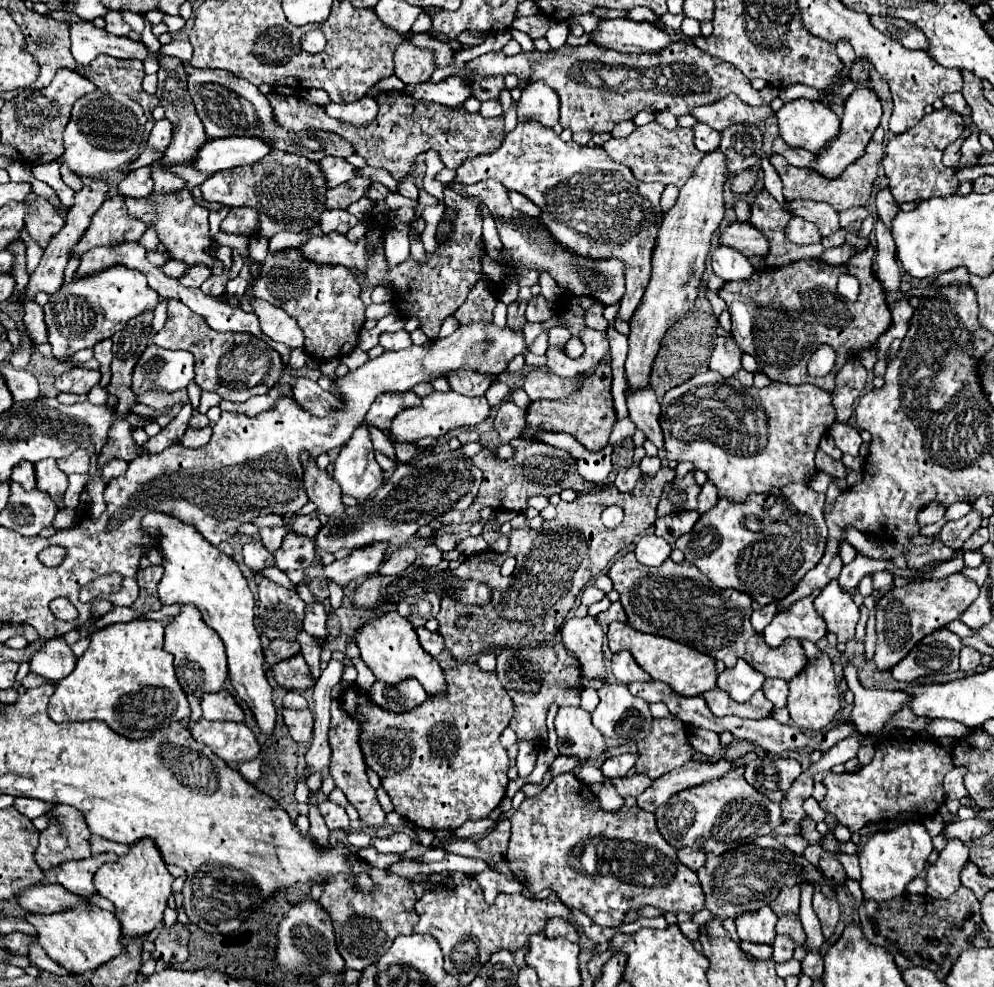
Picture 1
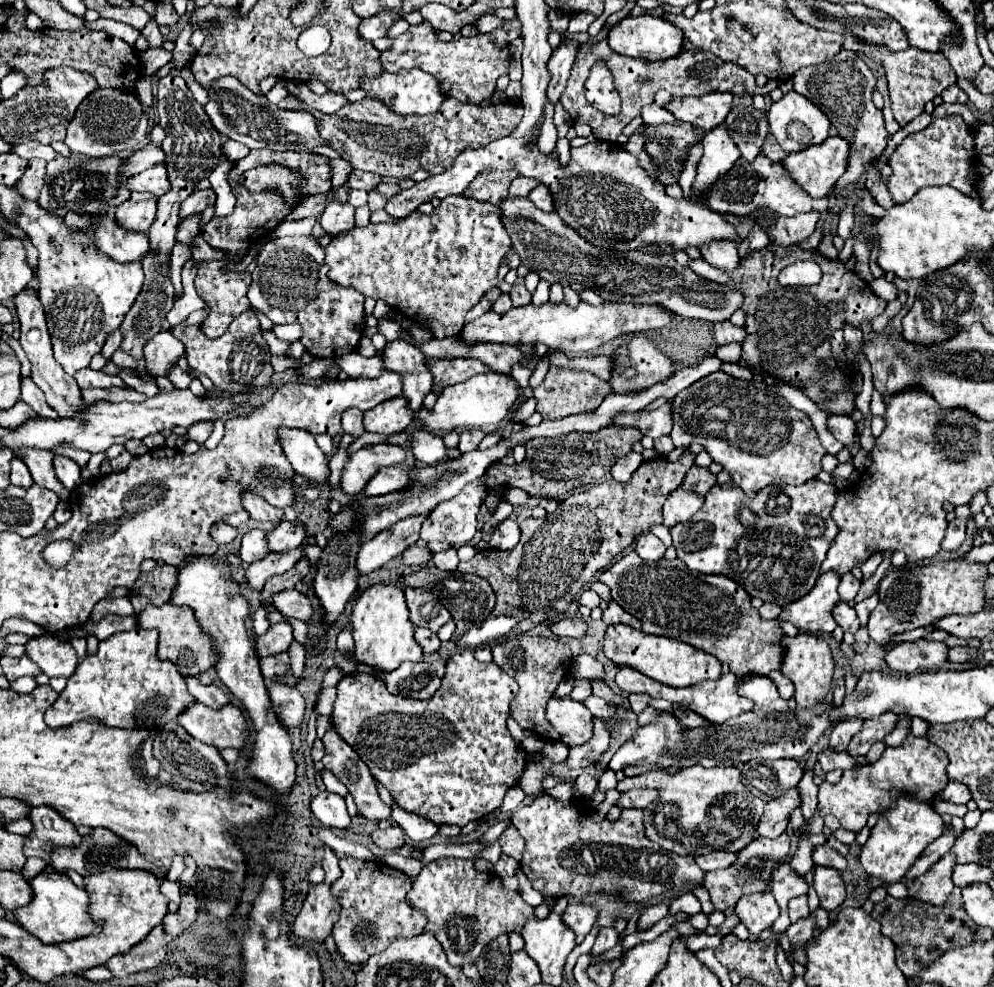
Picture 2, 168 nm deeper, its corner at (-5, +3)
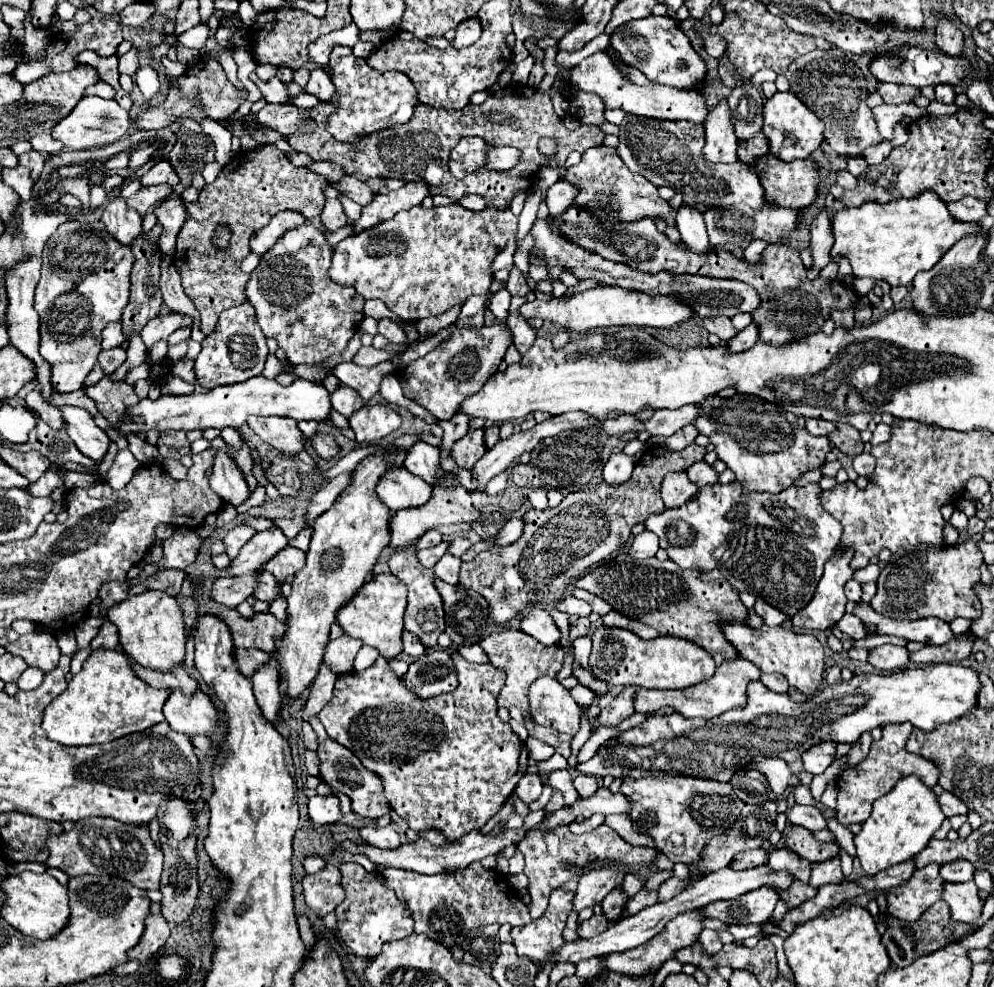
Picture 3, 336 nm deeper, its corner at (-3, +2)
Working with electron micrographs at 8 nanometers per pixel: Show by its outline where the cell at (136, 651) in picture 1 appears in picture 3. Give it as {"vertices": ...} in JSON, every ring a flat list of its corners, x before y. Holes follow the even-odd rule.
{"vertices":[[97,649,89,655,89,659,83,663,83,669,73,675,73,679,69,681,67,689,55,697,47,709,45,709,45,717,43,717,43,731,47,733,47,737,55,743,61,745,97,745,97,743,109,743,115,741,119,737,131,735,135,731,145,731,157,723,161,723,163,717,163,705,169,697,169,691,165,689,153,689,147,683,143,683,129,667,129,657,123,651,109,651,109,649]]}

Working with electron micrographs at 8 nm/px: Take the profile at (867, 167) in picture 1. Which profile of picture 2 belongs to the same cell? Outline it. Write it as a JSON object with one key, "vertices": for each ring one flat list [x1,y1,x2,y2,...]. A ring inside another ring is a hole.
{"vertices":[[843,48,831,62,797,70,793,74,793,86,799,94,809,98,829,116,839,136,851,142,851,156,849,156,847,172,839,178,839,182,833,188,833,194,841,194,847,186,861,180,867,166,873,162,873,158,879,156,887,146,889,134,883,124,883,114,871,100,871,92,875,88,875,76,859,54]]}

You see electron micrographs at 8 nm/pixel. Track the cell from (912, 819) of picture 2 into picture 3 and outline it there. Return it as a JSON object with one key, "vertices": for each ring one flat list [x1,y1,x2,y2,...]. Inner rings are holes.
{"vertices":[[915,775,903,777,887,795,879,797,873,803,871,817,861,825,861,831,855,835,857,857,863,871,867,875,877,875,891,865,913,859,923,847,927,847,927,841,941,827,943,819,945,815,939,807,937,795,929,787,925,787,923,781]]}

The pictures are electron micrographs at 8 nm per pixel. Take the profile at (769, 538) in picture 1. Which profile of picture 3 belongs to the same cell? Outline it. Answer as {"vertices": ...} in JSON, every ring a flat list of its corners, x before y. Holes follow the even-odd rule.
{"vertices":[[737,481,729,485,715,483,701,487,695,497,679,509,665,509,663,513,653,513,653,517,647,517,645,521,645,529,659,537,659,547,665,549,669,559,675,561,679,567,697,571,719,569,737,591,747,591,755,597,761,597,763,601,791,617,813,599,813,593,823,573,823,565,833,555,841,539,841,523,823,509,819,493,821,487,817,483,811,483,801,489,789,487,775,495,743,495,741,485]]}

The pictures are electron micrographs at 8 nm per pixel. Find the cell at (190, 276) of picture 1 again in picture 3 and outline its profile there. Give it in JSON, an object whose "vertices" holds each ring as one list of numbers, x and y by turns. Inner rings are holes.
{"vertices":[[259,145,257,149,235,153,217,179,203,187,195,203,183,201,187,205,187,221,179,231,173,263,181,275,185,295,199,311,199,329,203,335,213,333,217,319,225,309,247,301,245,285,249,275,241,271,241,261,251,251,251,235,263,229,279,211,299,211,305,219,319,217,325,205,323,187,327,187,327,179,323,175,311,173,305,167,295,167,275,145],[219,223,229,225,233,231,229,249,225,251,211,245,211,235,217,231]]}

